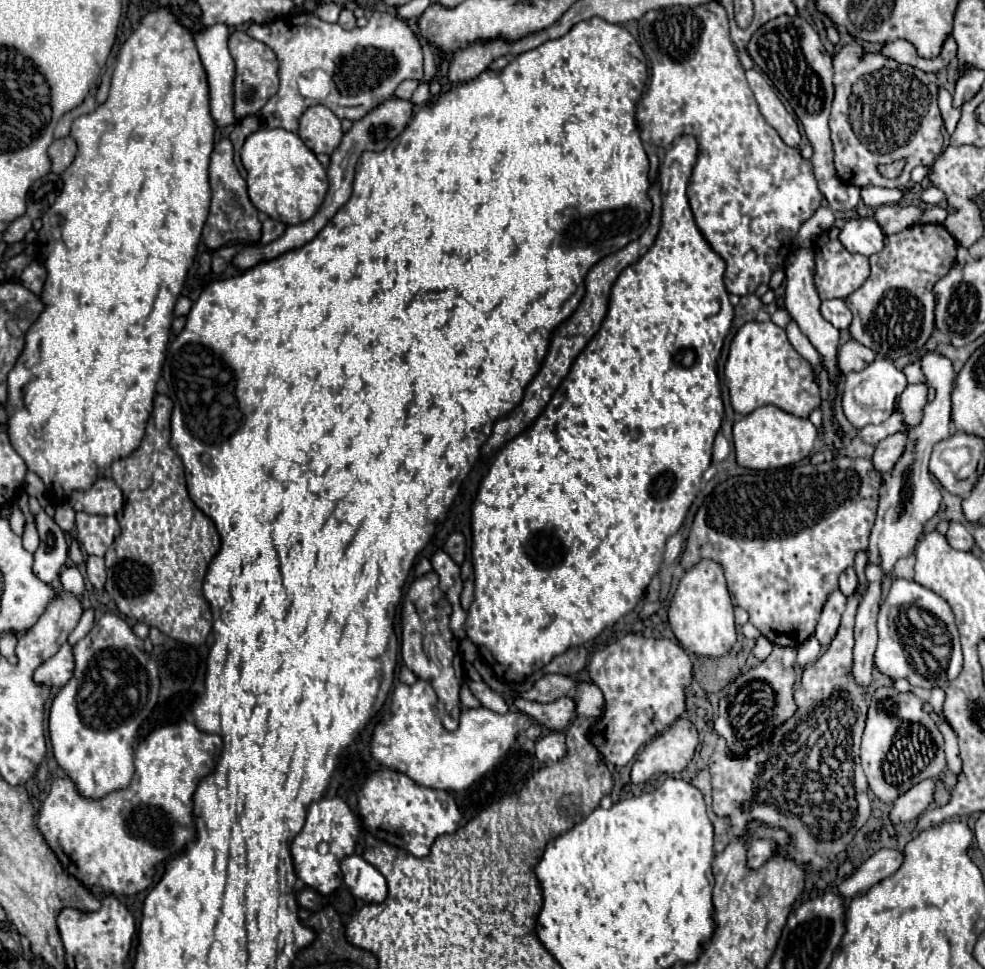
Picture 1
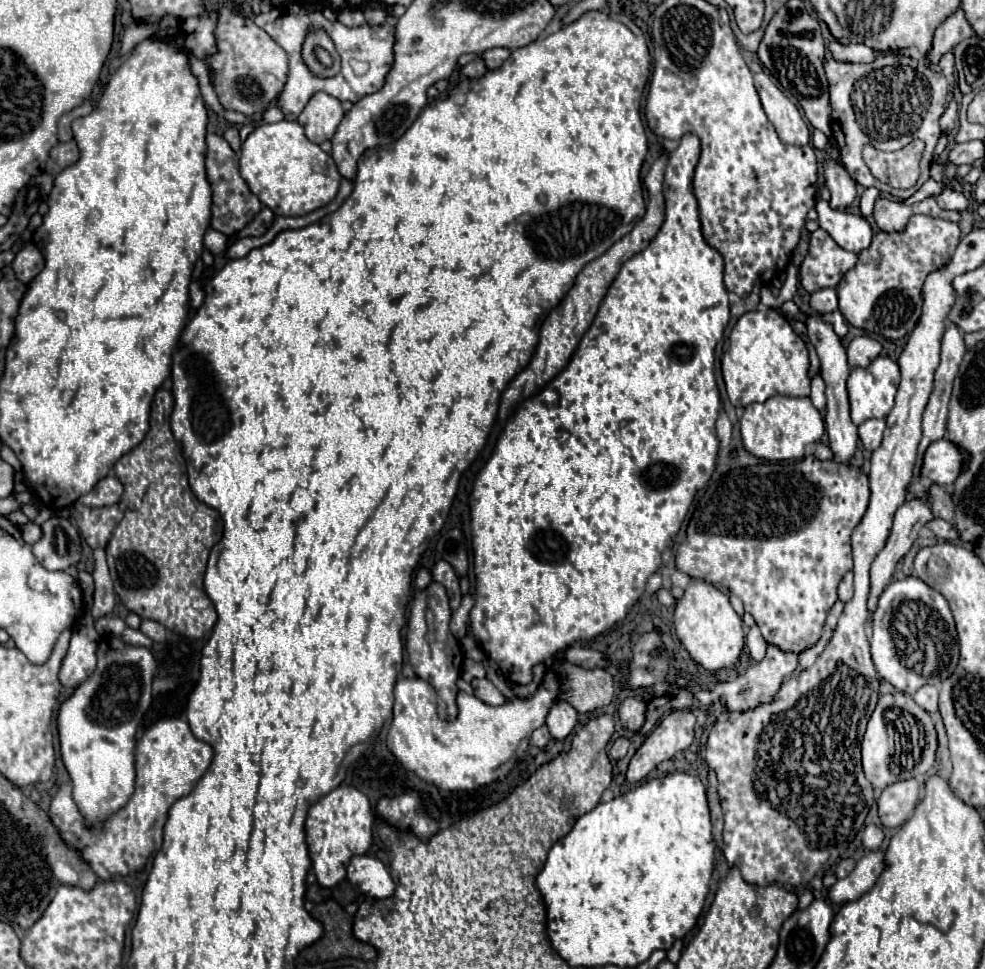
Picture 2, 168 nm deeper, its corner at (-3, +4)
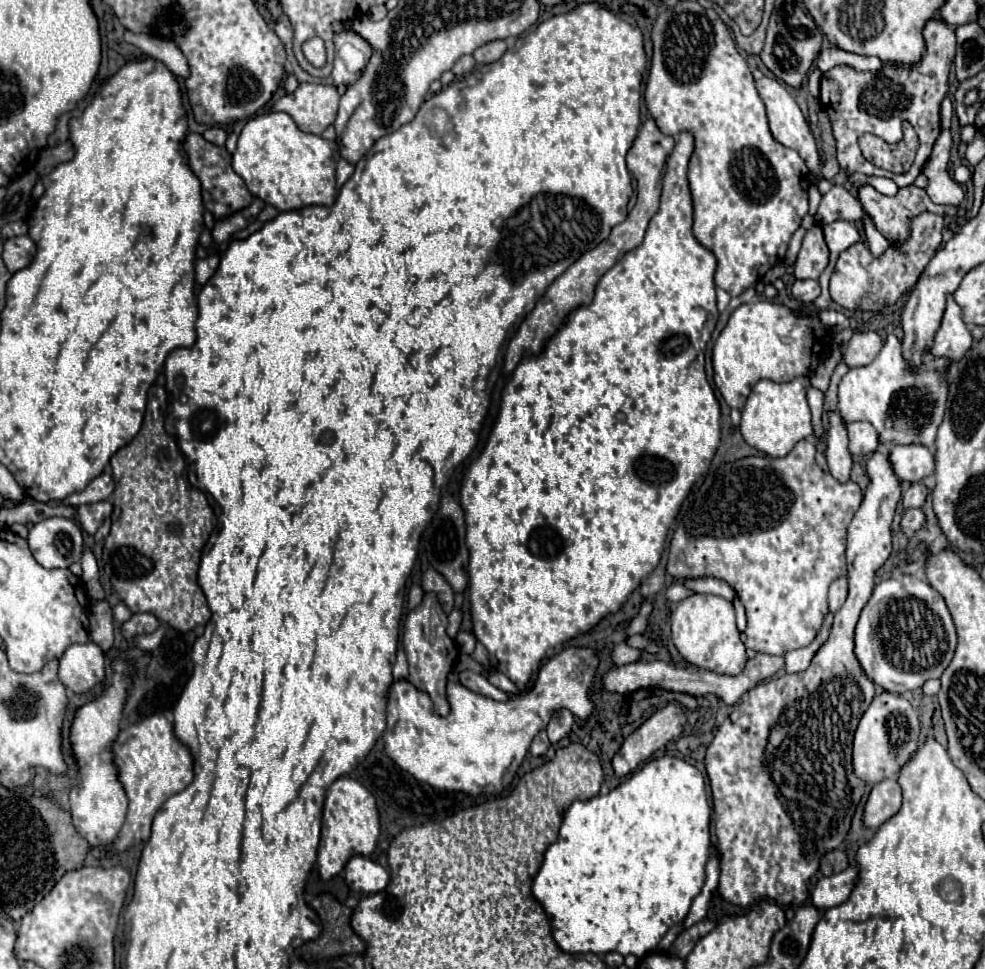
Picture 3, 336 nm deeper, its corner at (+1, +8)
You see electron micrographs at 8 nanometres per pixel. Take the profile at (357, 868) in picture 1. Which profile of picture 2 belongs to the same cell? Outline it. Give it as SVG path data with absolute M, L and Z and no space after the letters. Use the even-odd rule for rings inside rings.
M355 855L351 859L347 867L347 879L374 900L386 899L395 891L395 883L387 867L369 855Z

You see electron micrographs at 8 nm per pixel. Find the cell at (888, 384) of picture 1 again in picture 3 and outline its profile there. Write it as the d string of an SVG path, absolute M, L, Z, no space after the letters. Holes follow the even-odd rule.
M889 337L873 363L849 369L843 375L839 383L837 409L845 423L869 421L877 429L879 441L885 445L921 443L933 449L935 433L945 413L947 383L943 381L943 373L947 365L949 361L935 359L931 355L931 367L925 367L925 375L909 375L901 357L899 339Z

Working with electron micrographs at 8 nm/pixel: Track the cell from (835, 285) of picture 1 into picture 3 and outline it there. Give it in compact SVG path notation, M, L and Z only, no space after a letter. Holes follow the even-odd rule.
M811 225L803 237L801 251L795 263L797 279L819 279L819 275L829 265L829 249L823 239L821 225Z

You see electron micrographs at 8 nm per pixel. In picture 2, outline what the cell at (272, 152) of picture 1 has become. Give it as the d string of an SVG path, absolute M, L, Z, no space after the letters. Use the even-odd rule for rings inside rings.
M287 119L261 125L249 133L241 145L239 173L259 201L283 217L301 217L327 205L337 195L341 181L333 157L311 143L297 121Z

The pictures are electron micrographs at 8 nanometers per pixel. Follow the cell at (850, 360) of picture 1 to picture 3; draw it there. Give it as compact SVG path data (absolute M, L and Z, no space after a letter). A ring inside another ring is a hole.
M875 331L855 333L843 349L843 359L849 367L863 367L877 357L881 347L883 347L883 341Z

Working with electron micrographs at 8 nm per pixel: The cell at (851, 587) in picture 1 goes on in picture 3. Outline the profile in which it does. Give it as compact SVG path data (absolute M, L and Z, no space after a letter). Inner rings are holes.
M839 577L829 587L829 611L835 613L847 599L847 577Z

